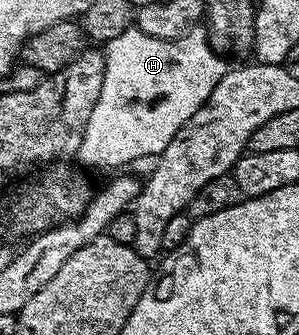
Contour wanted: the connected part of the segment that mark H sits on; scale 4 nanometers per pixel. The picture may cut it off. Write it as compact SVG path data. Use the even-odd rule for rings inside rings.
M131 26L127 30L123 30L123 34L119 34L119 38L111 38L108 44L104 45L103 51L105 54L103 90L99 90L99 102L95 102L95 110L91 110L91 119L87 122L87 130L83 134L81 149L76 154L76 159L82 160L89 168L117 168L113 170L121 170L124 169L121 168L124 164L133 164L136 160L143 159L144 156L150 156L150 158L160 156L163 150L167 150L171 138L175 138L175 134L179 134L181 127L197 113L199 106L203 106L203 102L207 102L211 90L215 90L215 86L224 78L227 71L226 61L214 52L213 47L209 44L206 29L201 26L192 28L190 32L183 34L183 38L175 38L174 40L151 38L151 34L143 34L143 30Z

